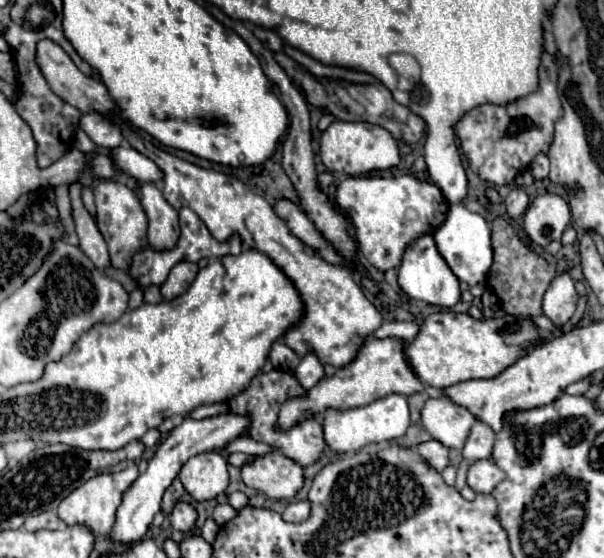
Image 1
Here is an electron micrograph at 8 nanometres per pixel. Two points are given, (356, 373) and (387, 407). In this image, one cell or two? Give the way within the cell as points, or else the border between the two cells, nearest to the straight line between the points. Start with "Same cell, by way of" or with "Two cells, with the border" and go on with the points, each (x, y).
Two cells, with the border (320, 414), (324, 413), (324, 410), (329, 407), (343, 410), (366, 406), (366, 404), (388, 397), (390, 394), (401, 394), (407, 397)

